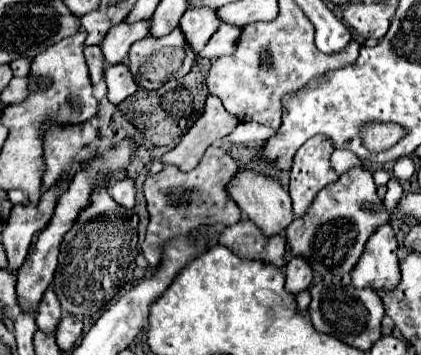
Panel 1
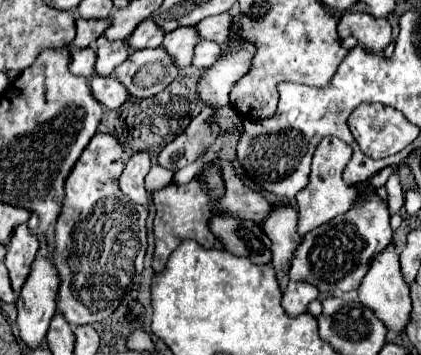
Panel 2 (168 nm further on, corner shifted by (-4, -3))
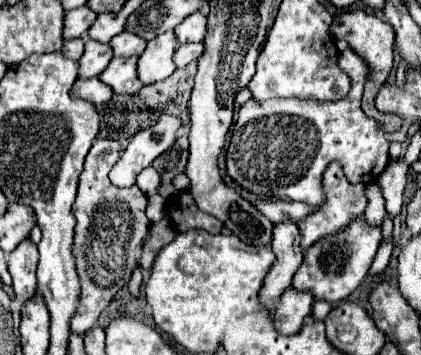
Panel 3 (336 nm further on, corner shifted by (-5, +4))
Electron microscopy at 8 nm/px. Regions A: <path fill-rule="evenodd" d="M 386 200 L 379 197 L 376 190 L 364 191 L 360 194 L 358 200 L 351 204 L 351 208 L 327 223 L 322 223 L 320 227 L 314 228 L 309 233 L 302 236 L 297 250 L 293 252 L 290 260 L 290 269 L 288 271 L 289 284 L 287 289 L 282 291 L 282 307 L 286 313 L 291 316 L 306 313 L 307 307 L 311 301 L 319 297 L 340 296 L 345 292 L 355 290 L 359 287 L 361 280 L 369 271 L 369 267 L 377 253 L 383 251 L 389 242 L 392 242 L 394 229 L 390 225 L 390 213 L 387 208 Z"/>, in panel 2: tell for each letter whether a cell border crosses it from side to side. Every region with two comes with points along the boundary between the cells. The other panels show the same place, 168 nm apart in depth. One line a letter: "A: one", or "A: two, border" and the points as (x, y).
A: two, border (291, 280), (307, 280), (318, 290), (320, 296)

